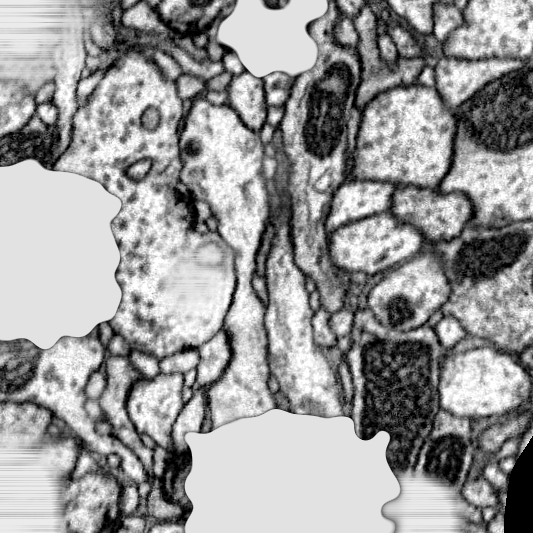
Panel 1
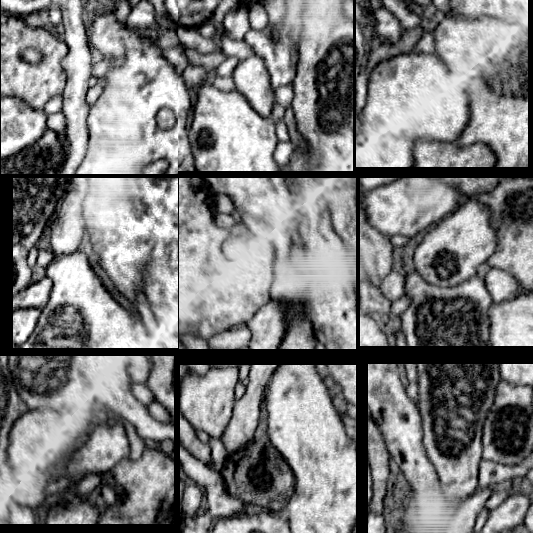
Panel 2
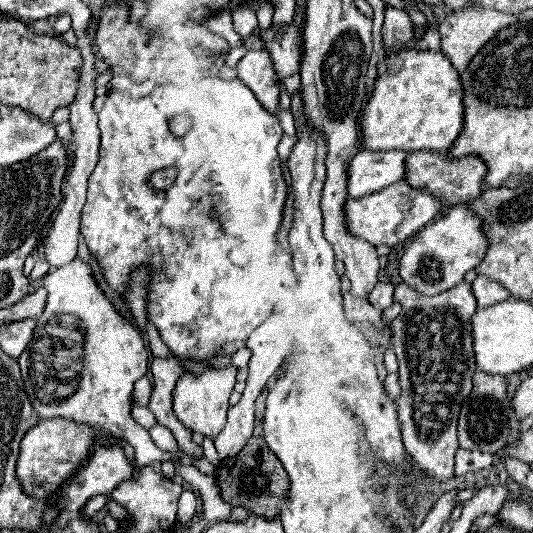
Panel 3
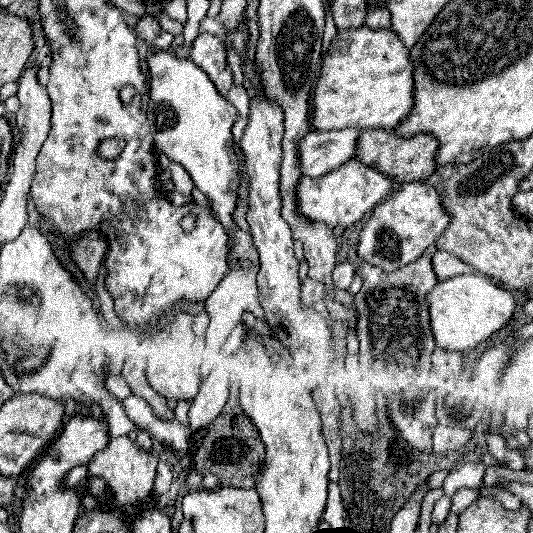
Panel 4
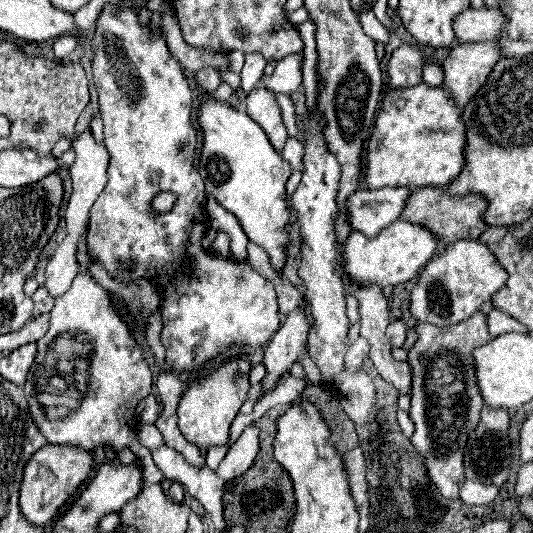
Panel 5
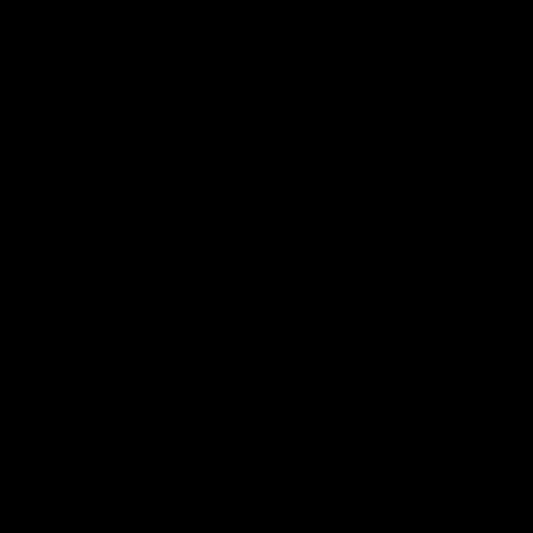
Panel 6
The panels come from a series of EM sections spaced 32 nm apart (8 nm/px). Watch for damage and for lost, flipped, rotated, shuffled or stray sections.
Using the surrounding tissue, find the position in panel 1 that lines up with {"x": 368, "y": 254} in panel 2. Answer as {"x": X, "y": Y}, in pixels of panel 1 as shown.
{"x": 322, "y": 290}

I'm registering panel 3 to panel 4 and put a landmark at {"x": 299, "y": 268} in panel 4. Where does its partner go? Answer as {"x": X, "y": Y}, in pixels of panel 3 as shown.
{"x": 340, "y": 289}

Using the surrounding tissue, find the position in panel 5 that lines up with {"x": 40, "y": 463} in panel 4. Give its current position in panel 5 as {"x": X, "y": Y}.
{"x": 71, "y": 511}

